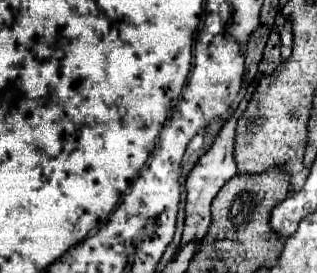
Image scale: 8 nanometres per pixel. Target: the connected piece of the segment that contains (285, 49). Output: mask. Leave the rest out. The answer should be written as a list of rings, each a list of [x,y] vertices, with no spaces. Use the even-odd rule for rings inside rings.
[[[290,24],[284,26],[280,38],[282,38],[282,62],[286,62],[286,58],[290,56],[290,50],[292,50],[292,28],[290,28]]]

